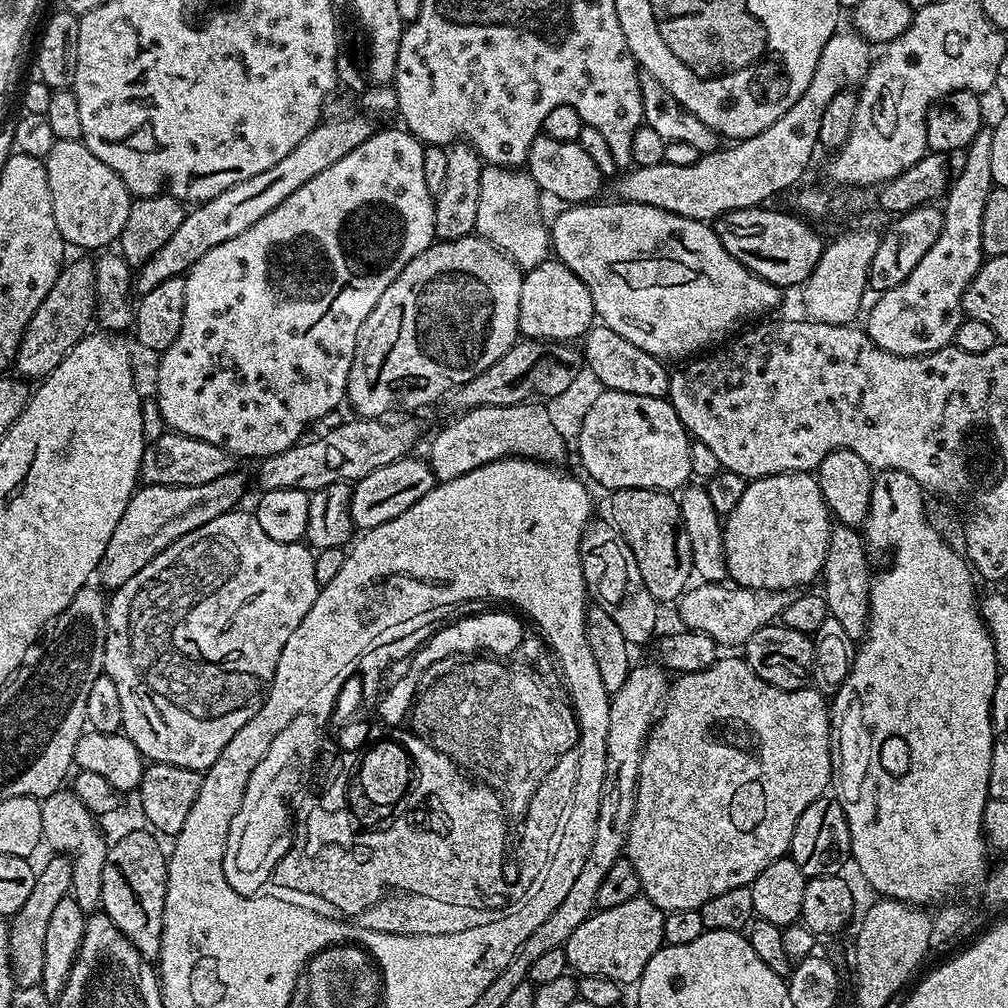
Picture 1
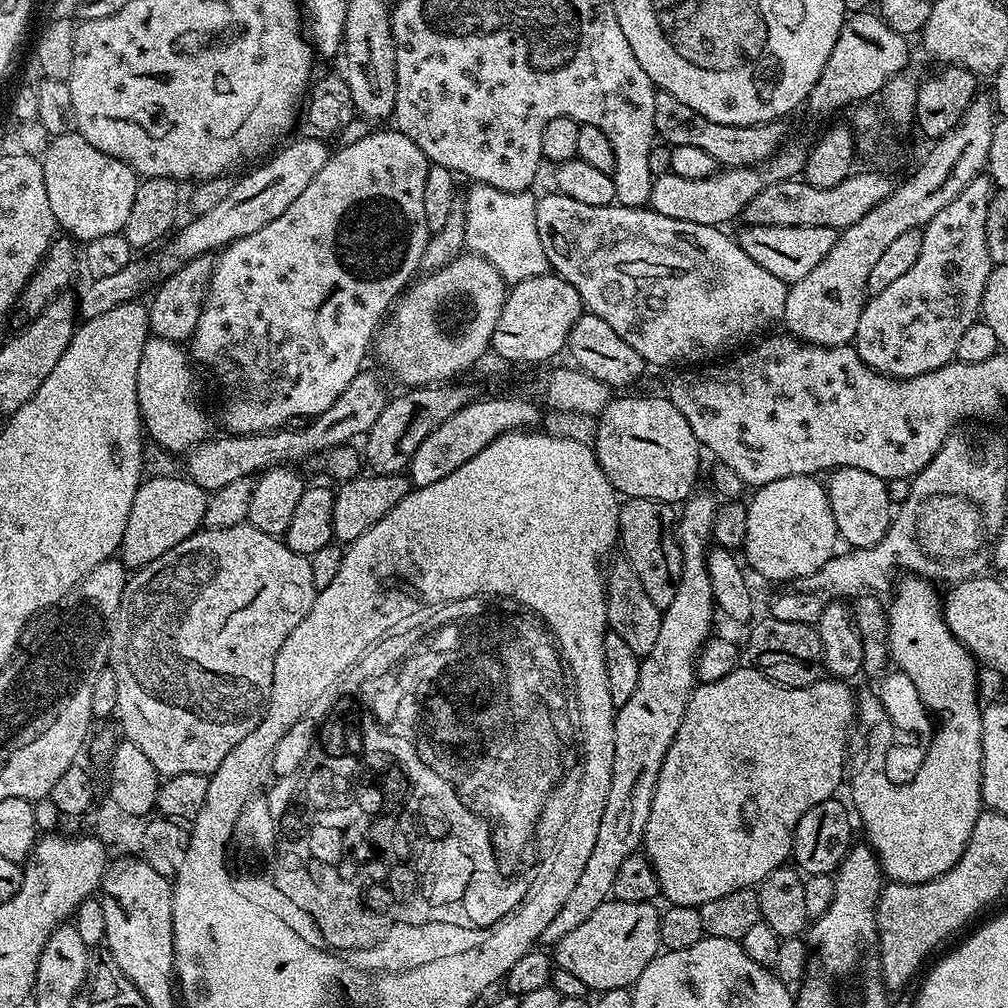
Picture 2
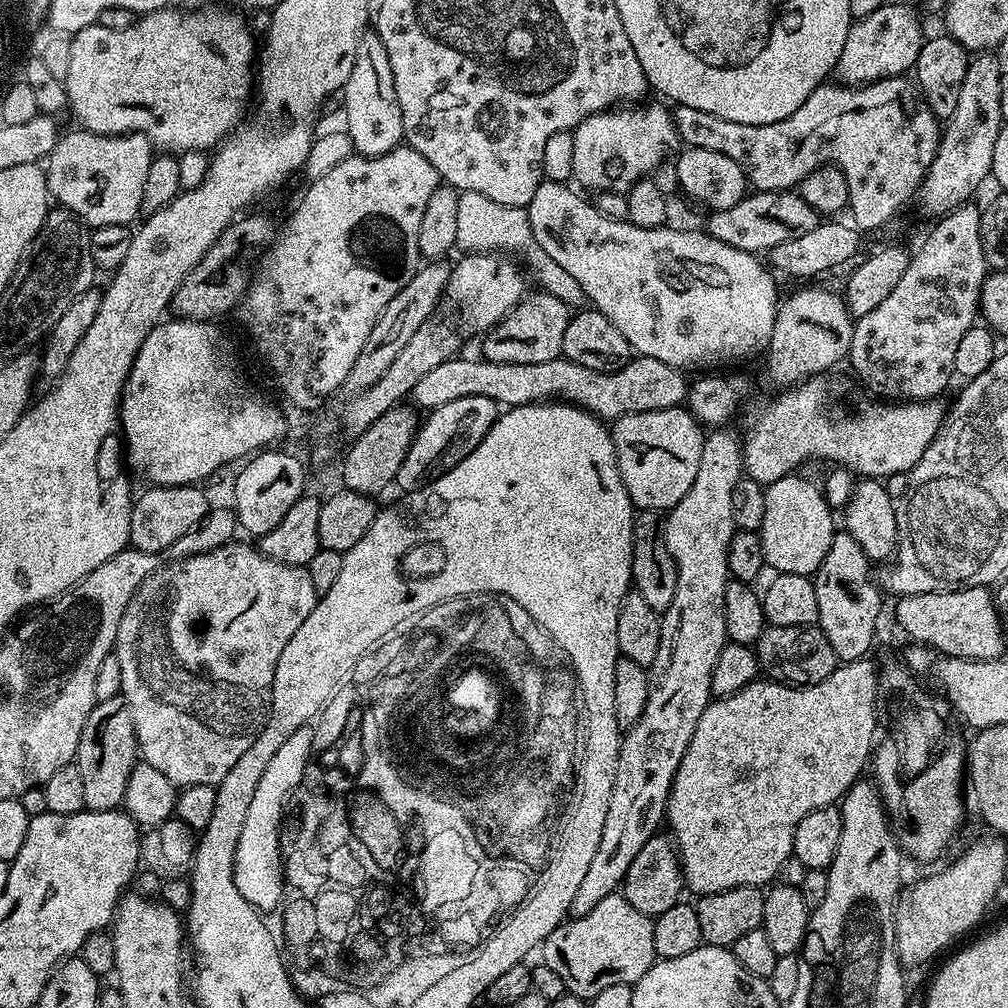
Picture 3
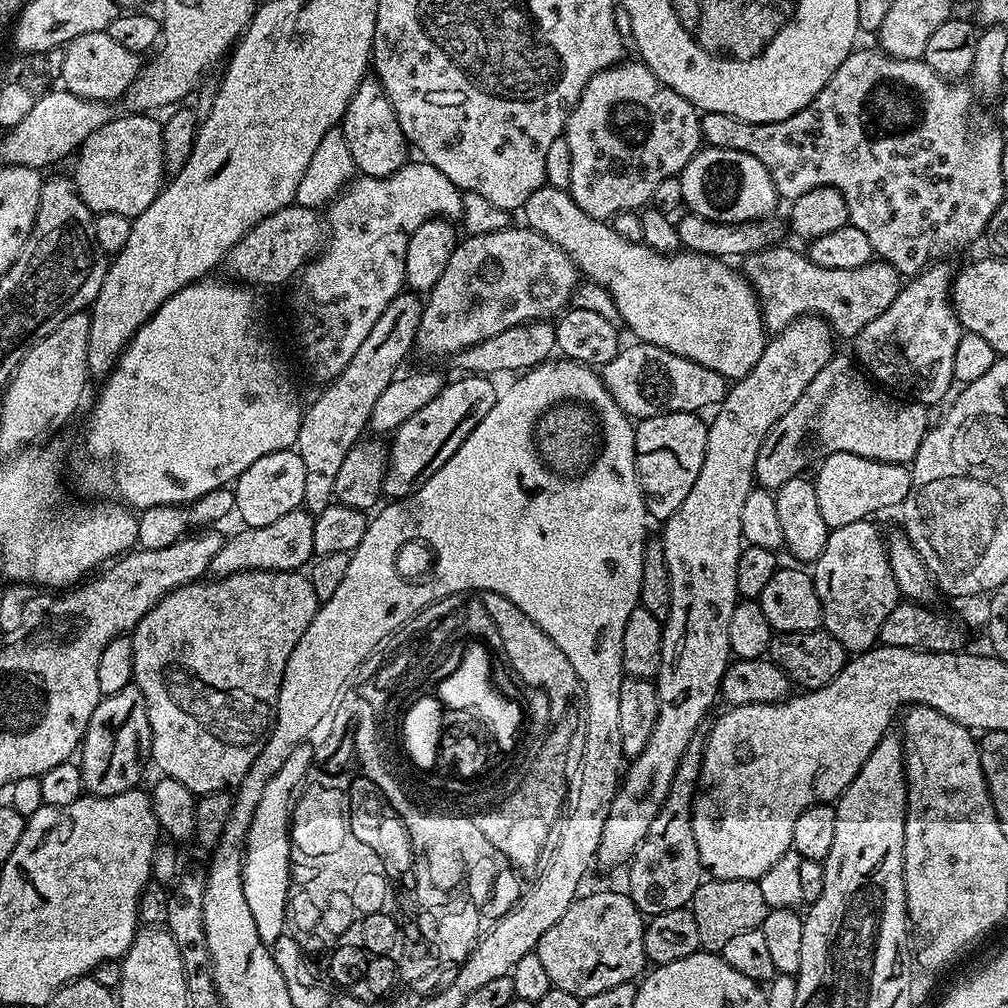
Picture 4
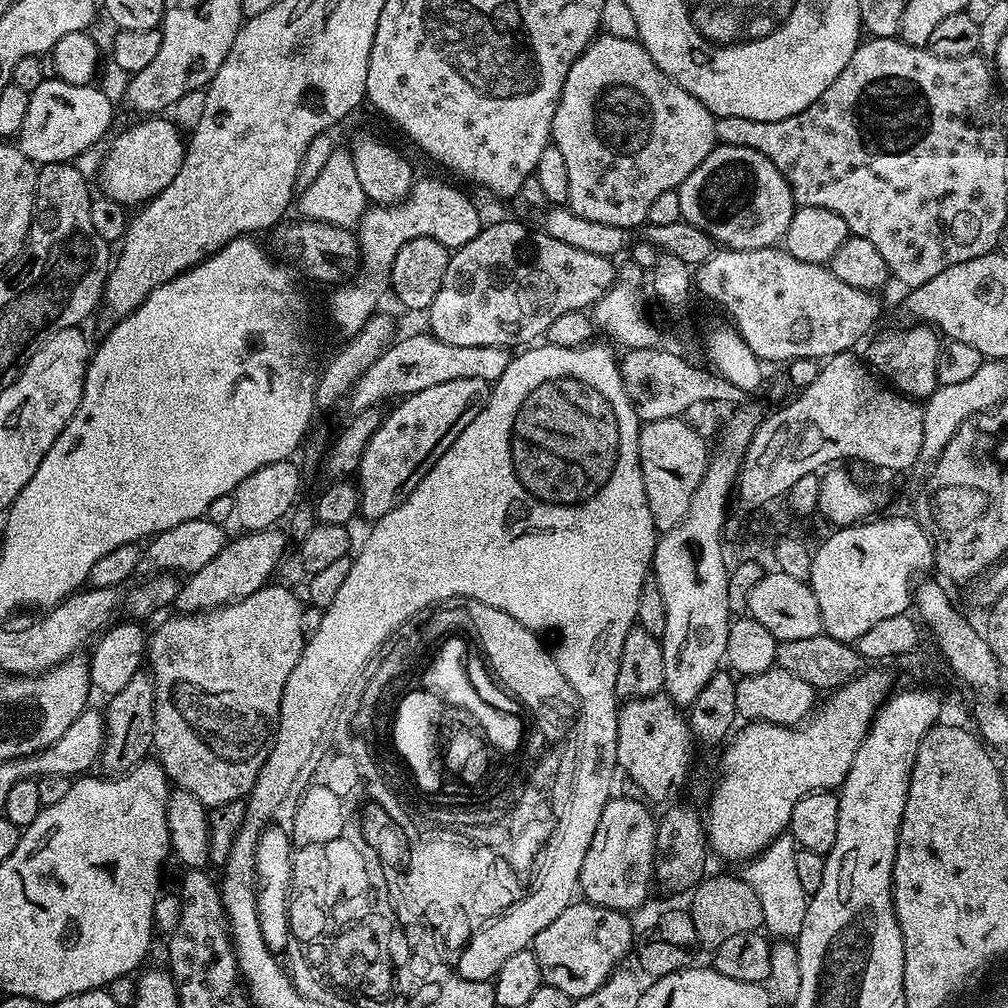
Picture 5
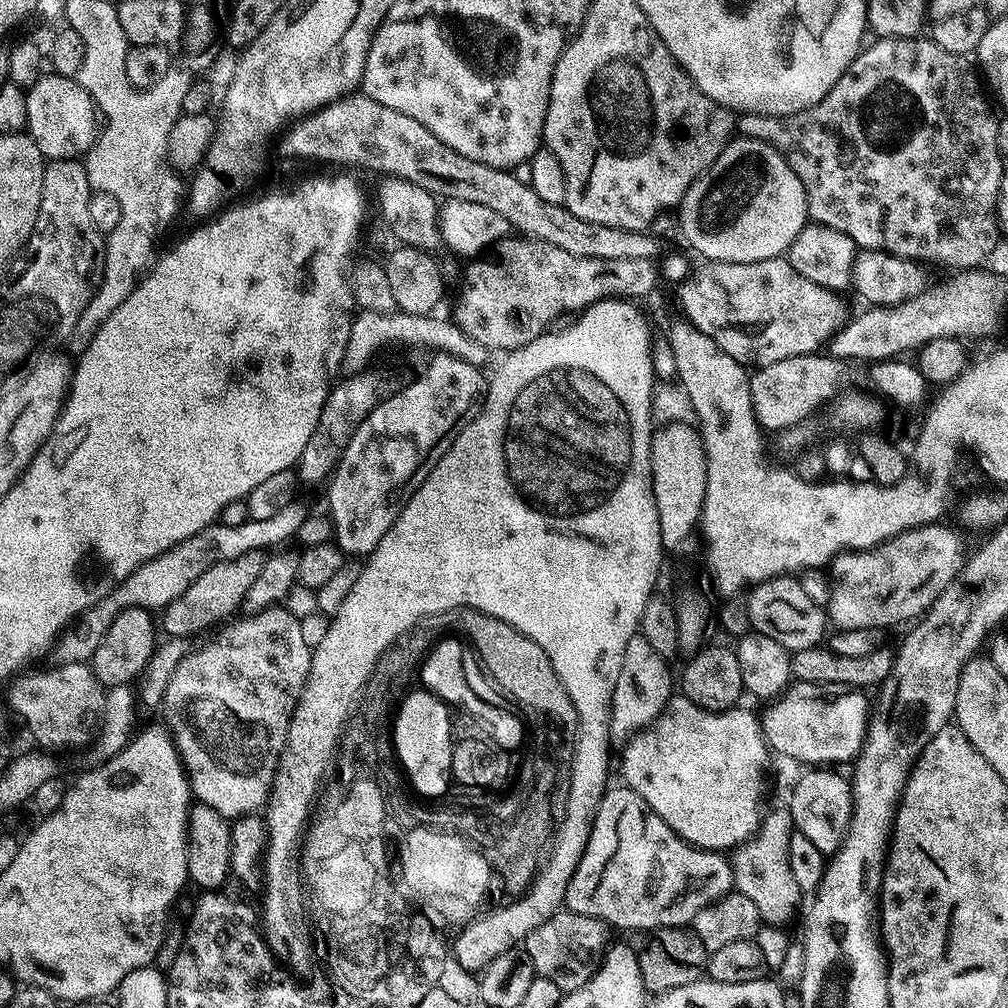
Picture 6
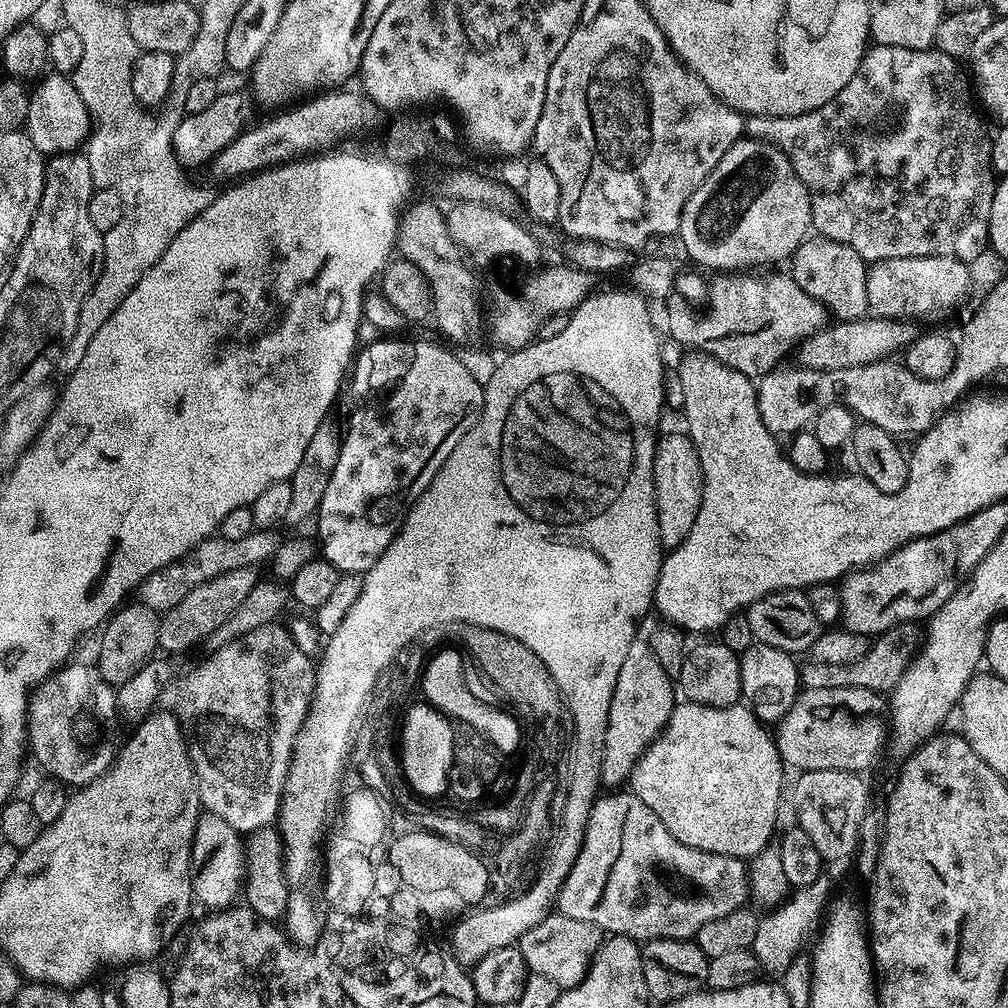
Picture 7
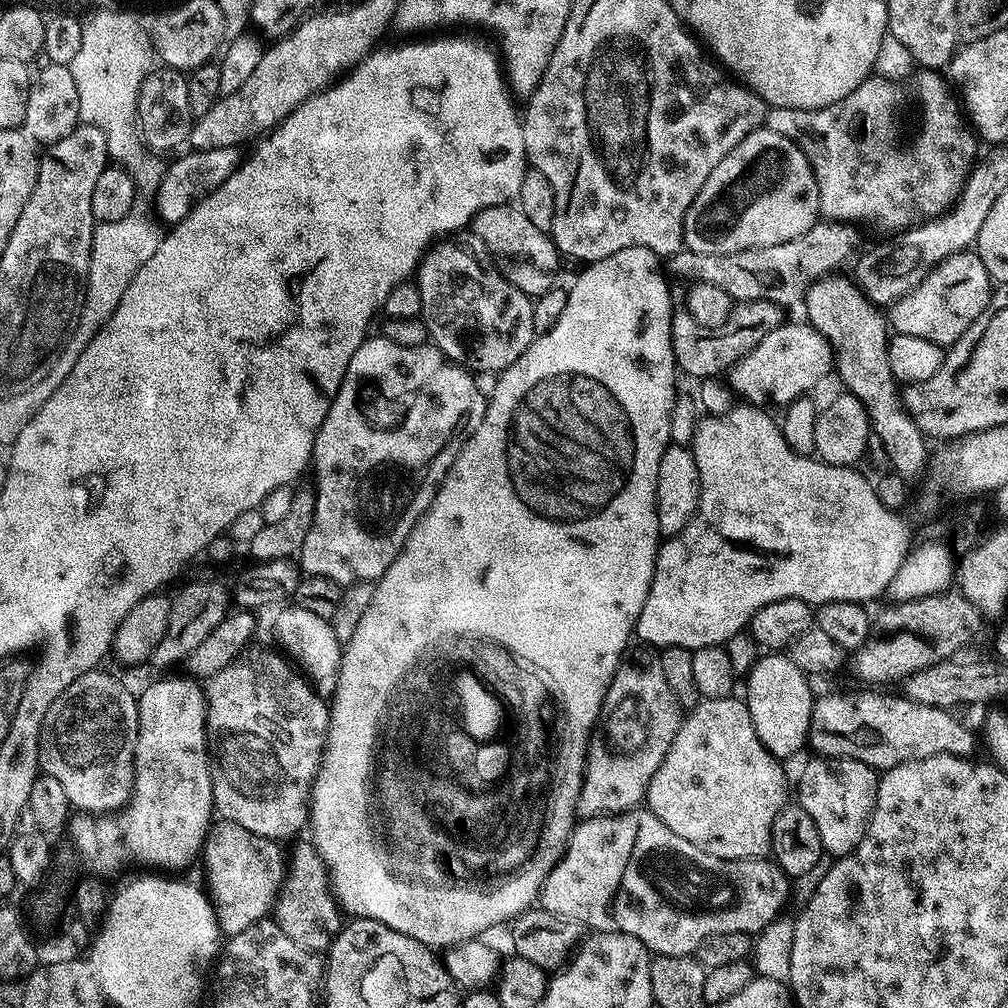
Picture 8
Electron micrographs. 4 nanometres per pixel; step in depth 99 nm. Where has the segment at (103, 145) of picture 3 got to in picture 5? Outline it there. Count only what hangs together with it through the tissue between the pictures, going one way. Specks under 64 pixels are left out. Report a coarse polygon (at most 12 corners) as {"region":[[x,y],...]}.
{"region":[[144,118],[103,157],[103,195],[143,205],[184,161],[185,137]]}

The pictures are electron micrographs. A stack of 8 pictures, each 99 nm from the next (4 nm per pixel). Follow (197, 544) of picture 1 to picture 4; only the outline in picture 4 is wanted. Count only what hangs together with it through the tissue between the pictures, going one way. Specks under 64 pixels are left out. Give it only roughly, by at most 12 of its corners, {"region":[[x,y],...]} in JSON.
{"region":[[307,575],[176,588],[130,635],[151,763],[246,778],[318,601]]}

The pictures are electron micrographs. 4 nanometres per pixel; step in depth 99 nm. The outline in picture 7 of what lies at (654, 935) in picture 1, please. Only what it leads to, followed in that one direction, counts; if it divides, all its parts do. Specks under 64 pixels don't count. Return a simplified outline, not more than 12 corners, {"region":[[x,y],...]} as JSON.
{"region":[[549,914],[520,936],[529,973],[582,983],[601,943],[594,922]]}

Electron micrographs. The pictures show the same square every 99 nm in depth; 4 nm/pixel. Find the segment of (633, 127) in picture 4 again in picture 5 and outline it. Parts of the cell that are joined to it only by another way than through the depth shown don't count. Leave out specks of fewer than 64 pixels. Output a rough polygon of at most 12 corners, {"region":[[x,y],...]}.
{"region":[[597,35],[552,123],[567,207],[635,230],[717,147],[639,39]]}

